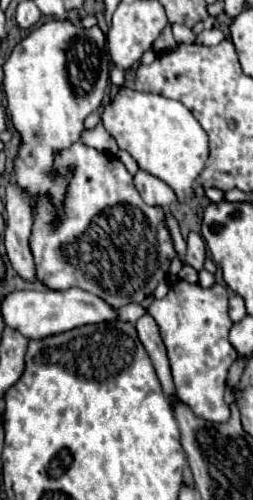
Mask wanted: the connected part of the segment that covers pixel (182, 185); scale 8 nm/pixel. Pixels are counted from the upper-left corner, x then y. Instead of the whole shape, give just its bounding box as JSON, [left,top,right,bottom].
[102,86,210,202]

